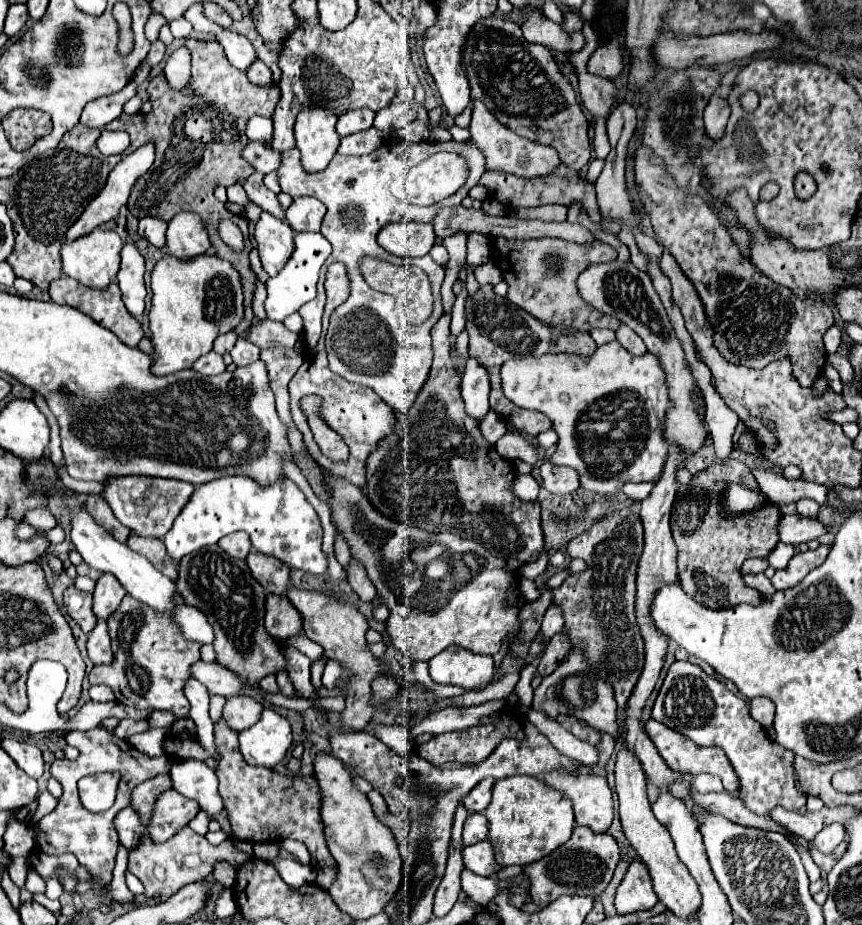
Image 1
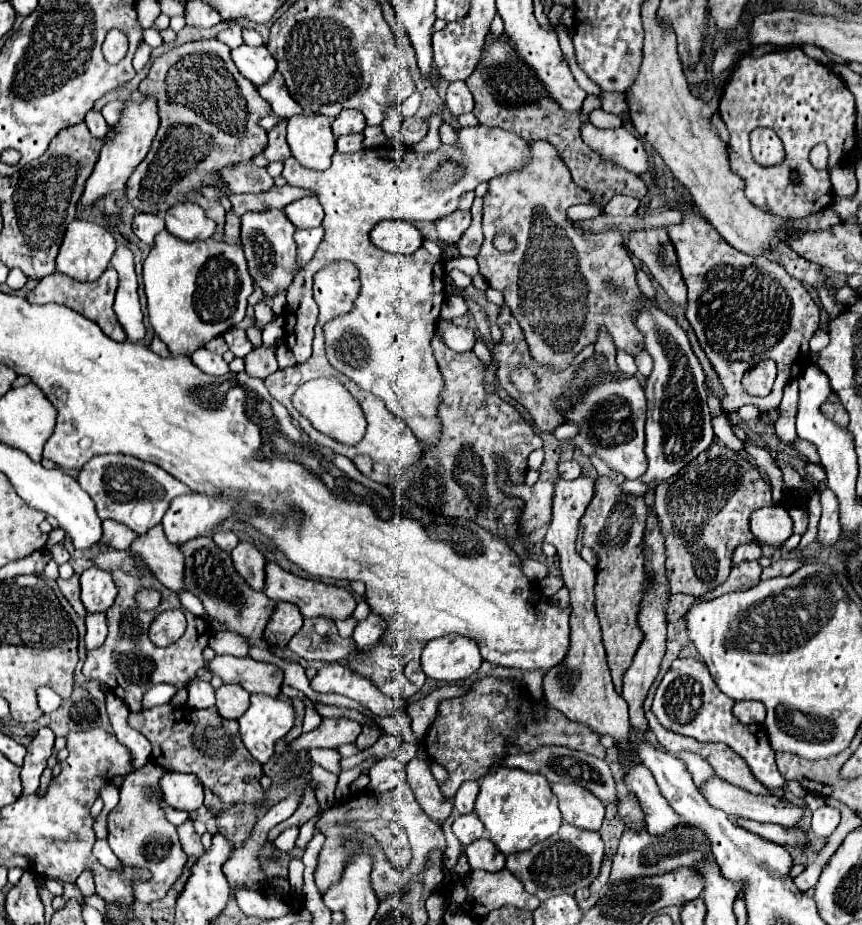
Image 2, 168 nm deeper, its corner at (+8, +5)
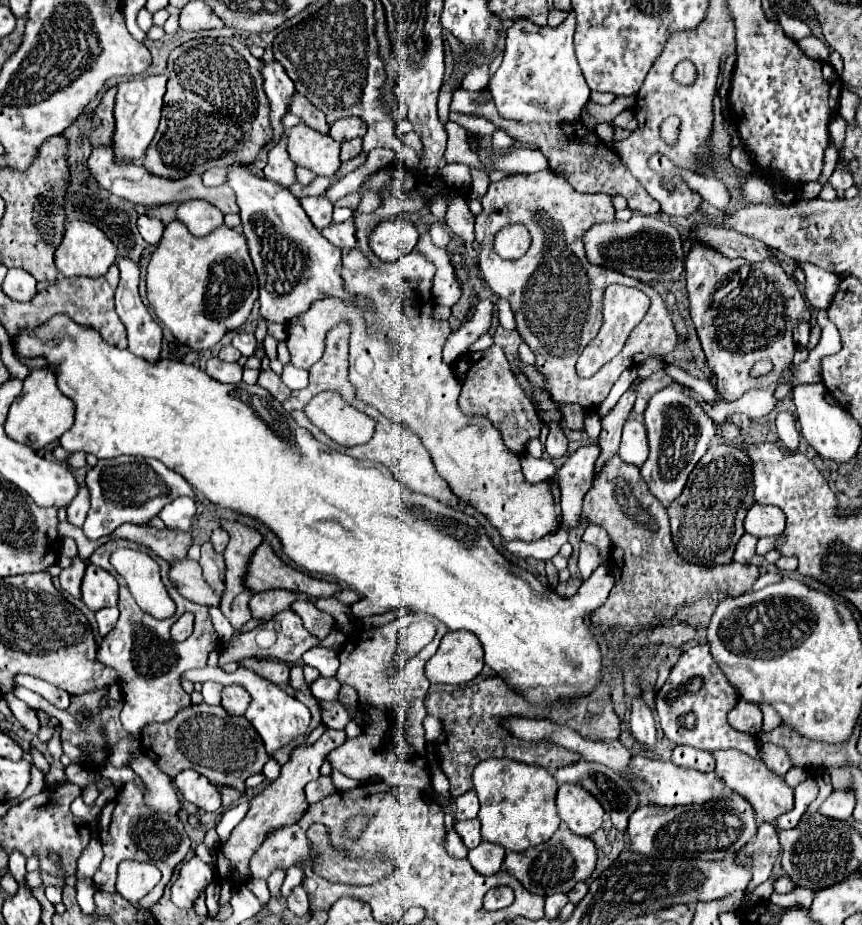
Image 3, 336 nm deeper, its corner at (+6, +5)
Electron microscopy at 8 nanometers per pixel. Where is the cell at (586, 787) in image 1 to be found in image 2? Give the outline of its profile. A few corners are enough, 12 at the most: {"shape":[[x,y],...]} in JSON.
{"shape":[[552,784],[564,822],[602,826],[604,804],[576,784]]}

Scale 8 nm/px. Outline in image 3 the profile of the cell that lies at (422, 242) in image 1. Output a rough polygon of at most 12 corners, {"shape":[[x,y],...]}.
{"shape":[[406,218],[384,220],[370,234],[380,260],[416,248],[420,234]]}

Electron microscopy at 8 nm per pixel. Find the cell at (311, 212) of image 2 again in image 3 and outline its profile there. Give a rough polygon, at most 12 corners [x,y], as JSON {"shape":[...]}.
{"shape":[[324,196],[300,200],[312,224],[322,230],[330,224],[332,202]]}

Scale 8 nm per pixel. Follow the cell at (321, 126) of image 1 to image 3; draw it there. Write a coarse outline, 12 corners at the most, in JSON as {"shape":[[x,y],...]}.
{"shape":[[304,122],[288,132],[296,166],[332,176],[340,142]]}

